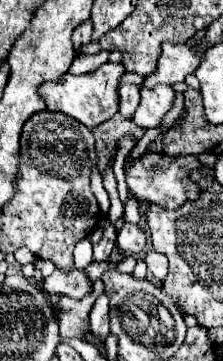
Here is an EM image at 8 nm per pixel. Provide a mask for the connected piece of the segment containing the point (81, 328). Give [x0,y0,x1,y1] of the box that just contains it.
[57,280,105,338]

